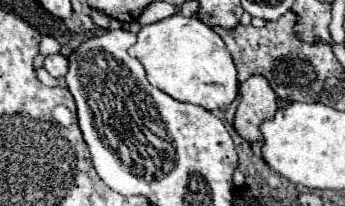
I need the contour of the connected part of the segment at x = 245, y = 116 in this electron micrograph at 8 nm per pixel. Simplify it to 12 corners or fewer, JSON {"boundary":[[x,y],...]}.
{"boundary":[[264,76],[240,84],[234,128],[248,142],[274,118],[278,96]]}

